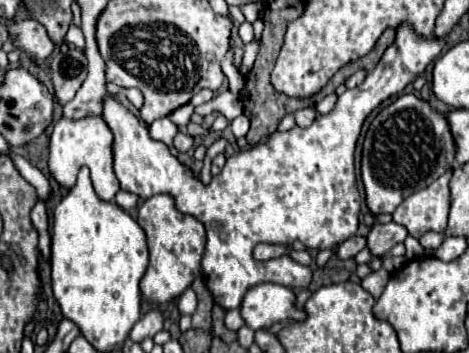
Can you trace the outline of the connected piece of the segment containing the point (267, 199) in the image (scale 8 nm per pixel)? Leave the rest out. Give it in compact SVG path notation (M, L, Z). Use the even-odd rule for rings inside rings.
M401 24L397 28L397 38L385 50L381 62L367 74L363 84L359 84L353 90L345 90L345 94L339 96L335 108L325 114L317 116L315 122L309 128L295 126L289 132L275 132L269 136L265 144L257 144L249 150L241 150L233 154L219 176L213 176L209 186L203 186L199 178L191 174L175 156L171 156L169 148L163 142L155 142L149 136L147 126L139 122L139 118L127 110L115 96L103 98L103 120L113 132L113 160L115 160L115 174L121 182L121 190L133 192L139 196L141 202L151 198L153 194L171 194L175 198L175 206L179 212L195 216L203 222L207 230L207 246L201 261L202 278L211 290L215 302L223 306L225 310L237 308L243 302L243 296L249 288L273 282L287 288L307 288L312 280L312 270L295 262L289 256L281 256L277 260L257 262L253 260L253 248L259 242L285 242L291 244L293 240L299 240L307 248L322 250L333 248L337 242L355 236L359 228L359 212L361 212L361 196L355 182L355 164L353 164L353 152L355 144L361 132L361 126L365 118L389 96L399 94L411 80L415 80L427 64L443 50L445 40L443 38L419 38L407 24ZM318 240L323 240L323 247L318 247Z

